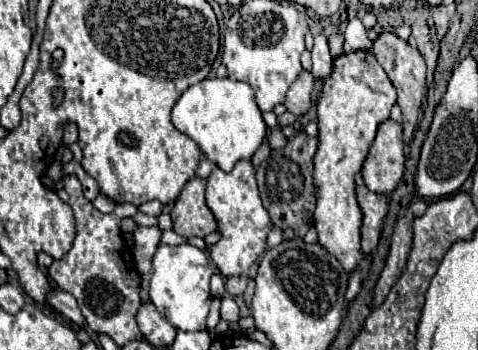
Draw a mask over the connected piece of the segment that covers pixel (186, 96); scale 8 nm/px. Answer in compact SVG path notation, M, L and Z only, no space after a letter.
M206 78L190 86L172 108L172 124L190 136L202 154L224 172L230 172L240 160L250 160L266 138L266 124L256 106L252 88L244 82L232 82L230 78Z

